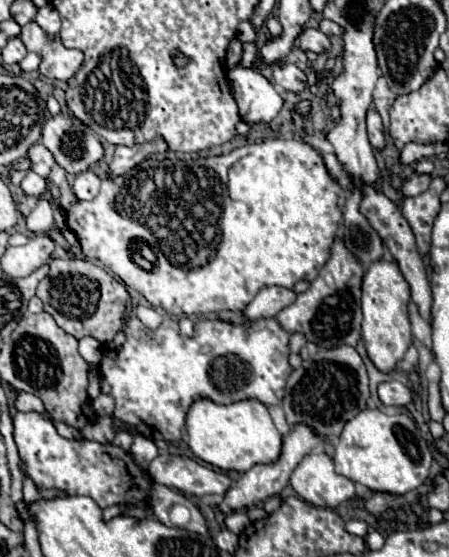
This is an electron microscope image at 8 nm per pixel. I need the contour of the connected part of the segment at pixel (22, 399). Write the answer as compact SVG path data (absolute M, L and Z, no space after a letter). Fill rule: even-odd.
M20 391L20 393L16 395L16 409L18 409L18 411L38 411L38 413L50 417L50 415L44 411L42 401L40 401L36 395L30 395L30 393L26 393L26 391Z

